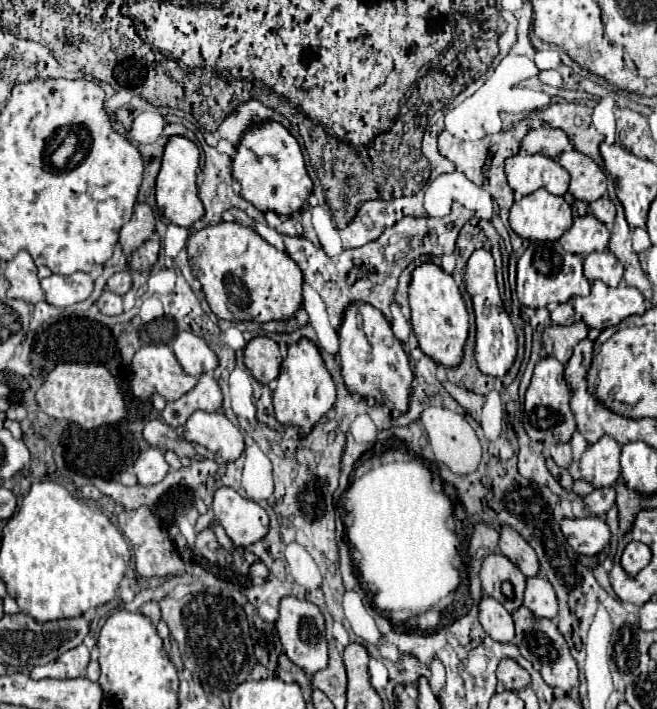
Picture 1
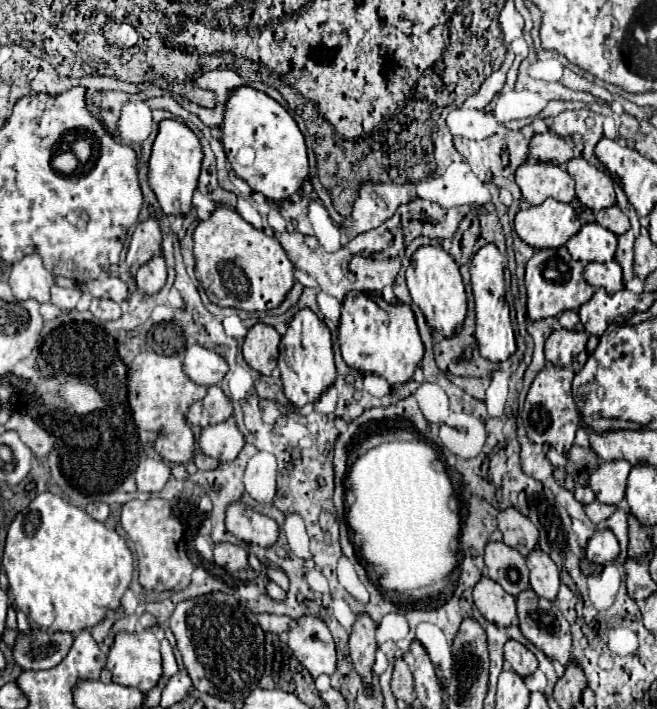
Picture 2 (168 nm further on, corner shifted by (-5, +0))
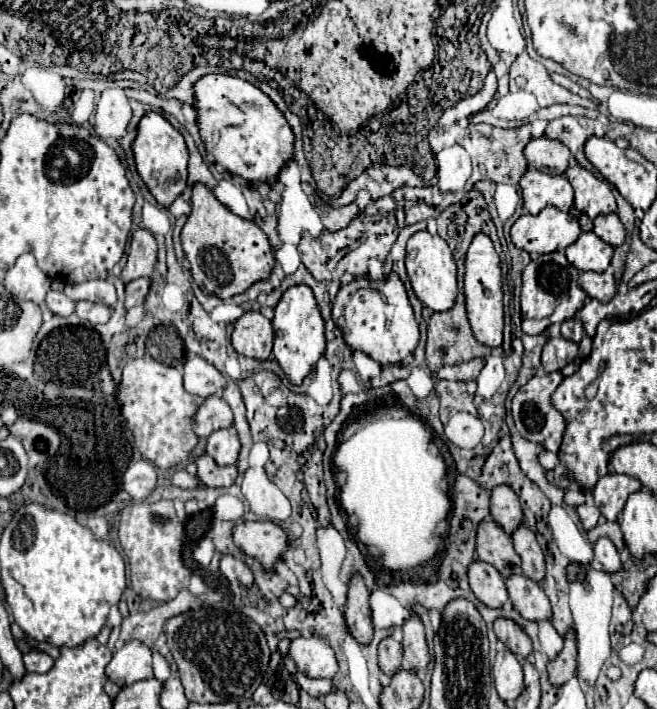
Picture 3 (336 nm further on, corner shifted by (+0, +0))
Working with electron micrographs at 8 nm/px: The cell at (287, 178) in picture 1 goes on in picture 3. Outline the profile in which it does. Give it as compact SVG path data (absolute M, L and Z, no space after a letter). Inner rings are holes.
M209 74L195 84L195 98L197 98L195 106L197 106L199 132L201 138L205 140L207 152L209 156L213 152L215 162L221 164L225 170L229 170L231 174L245 178L249 184L265 184L277 178L279 172L293 160L295 136L291 132L291 126L287 124L285 116L279 112L275 102L251 82L235 76L225 76L225 74Z

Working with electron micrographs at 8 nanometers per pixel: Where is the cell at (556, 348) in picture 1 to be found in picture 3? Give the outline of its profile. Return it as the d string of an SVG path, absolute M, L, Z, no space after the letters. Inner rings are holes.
M563 336L549 338L547 344L543 346L543 368L545 372L555 372L561 370L565 364L569 364L579 352L579 346L571 340L565 340Z

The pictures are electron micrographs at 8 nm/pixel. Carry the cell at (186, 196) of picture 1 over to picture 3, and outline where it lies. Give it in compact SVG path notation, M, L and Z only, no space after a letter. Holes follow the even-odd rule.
M149 112L139 122L139 132L133 142L135 152L135 166L143 182L147 184L149 192L155 196L155 200L169 208L173 200L185 190L187 186L187 162L189 162L189 150L185 144L185 138L179 130L175 130L161 114Z

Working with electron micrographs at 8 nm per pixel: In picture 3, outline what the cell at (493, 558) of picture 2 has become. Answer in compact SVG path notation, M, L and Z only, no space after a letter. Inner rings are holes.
M493 520L481 522L477 530L477 558L491 564L497 572L507 578L521 574L521 560L513 548L513 540Z

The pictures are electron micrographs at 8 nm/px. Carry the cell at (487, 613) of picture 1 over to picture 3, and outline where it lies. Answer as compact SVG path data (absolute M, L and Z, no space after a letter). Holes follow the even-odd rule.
M473 562L469 566L469 584L479 602L489 608L501 608L507 602L507 588L501 574L485 562Z

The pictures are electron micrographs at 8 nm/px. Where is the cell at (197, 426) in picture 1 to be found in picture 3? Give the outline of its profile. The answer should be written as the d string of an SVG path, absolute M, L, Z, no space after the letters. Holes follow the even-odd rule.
M221 428L215 430L209 438L207 438L207 454L219 464L219 466L227 466L227 464L235 464L237 454L239 454L239 438L235 428Z

